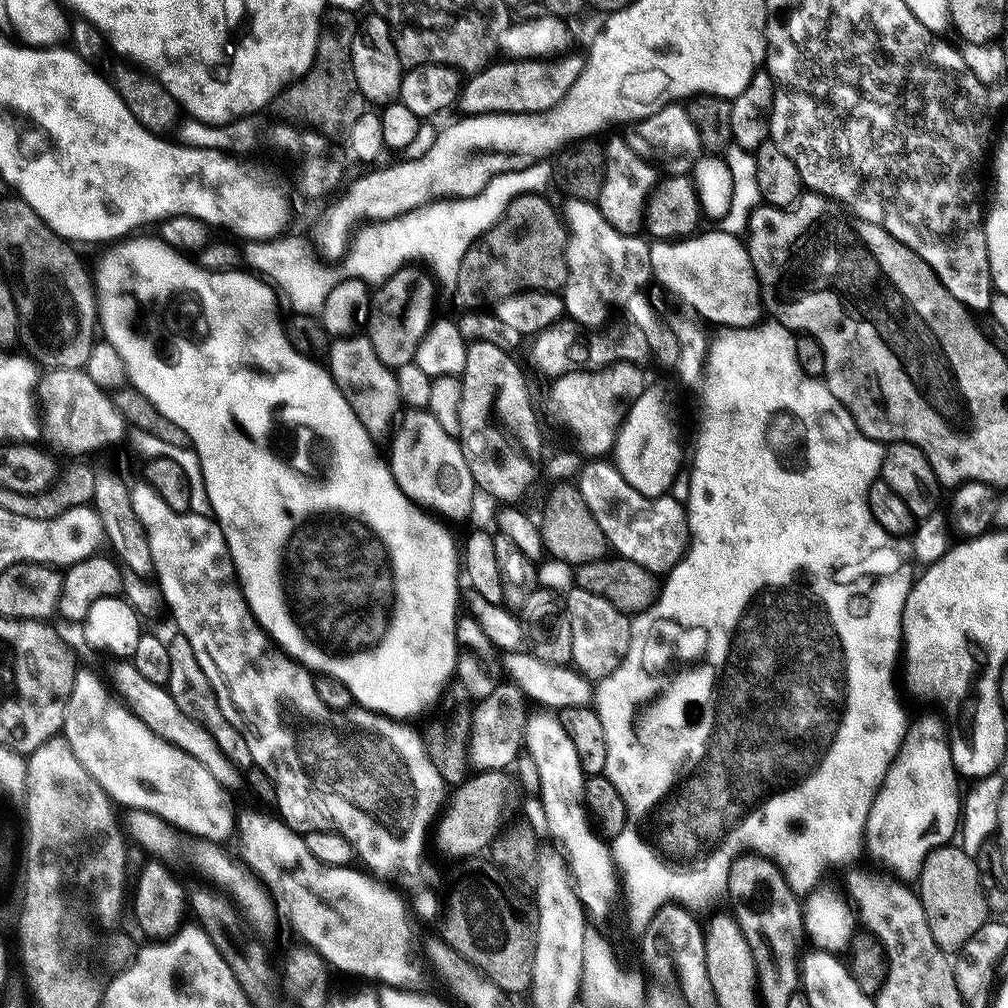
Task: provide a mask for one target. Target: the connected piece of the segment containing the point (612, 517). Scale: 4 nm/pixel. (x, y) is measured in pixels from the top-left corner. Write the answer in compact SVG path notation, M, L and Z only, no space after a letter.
M596 458L585 463L578 473L578 493L586 511L592 515L594 522L602 526L602 534L606 534L608 547L621 560L629 560L642 566L653 574L667 574L678 561L683 558L688 547L688 517L683 503L675 500L672 494L654 498L647 497L634 490L626 479L619 473L616 465L604 458Z

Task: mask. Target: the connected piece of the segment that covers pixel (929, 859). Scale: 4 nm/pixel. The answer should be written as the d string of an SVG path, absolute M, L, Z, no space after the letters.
M959 846L935 848L924 860L918 877L918 895L930 934L945 954L955 954L986 923L988 911L983 892L982 875L976 868L975 859L967 856Z

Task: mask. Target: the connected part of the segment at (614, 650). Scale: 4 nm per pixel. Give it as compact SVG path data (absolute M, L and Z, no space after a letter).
M575 586L569 588L568 596L566 592L563 601L564 613L570 618L572 664L589 680L599 682L613 673L626 658L630 650L632 621L629 613L618 610L618 606L610 606L606 598L598 598L598 594L590 594L590 590Z

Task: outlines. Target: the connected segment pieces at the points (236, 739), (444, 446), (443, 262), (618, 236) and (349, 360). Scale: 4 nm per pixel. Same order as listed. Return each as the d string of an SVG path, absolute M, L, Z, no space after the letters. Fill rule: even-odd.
M173 635L173 640L167 641L170 650L170 678L166 685L169 694L174 698L178 710L189 716L194 722L198 722L214 738L214 742L220 748L222 754L230 763L235 764L237 769L248 770L253 767L250 758L250 746L246 746L246 740L242 734L230 722L226 722L226 714L218 706L218 698L206 678L202 674L202 666L198 666L198 658L194 658L194 650L190 642L182 635Z
M427 410L405 411L391 436L392 449L386 452L386 459L396 485L421 508L449 521L462 519L471 510L472 495L477 495L478 489L472 481L470 466L466 466L459 439L446 434Z
M483 189L483 190L481 190L481 192L480 192L478 195L476 195L476 196L471 196L470 199L468 199L468 200L450 200L450 199L447 199L447 200L443 200L443 201L441 201L441 202L433 202L433 203L431 203L431 204L425 205L423 208L418 208L418 209L416 209L415 212L408 212L407 215L405 215L405 216L397 216L395 220L389 220L389 221L387 221L387 222L381 223L381 224L379 225L379 227L376 227L376 226L368 226L368 227L365 227L365 228L363 229L363 232L365 231L365 232L364 232L364 236L357 235L357 236L355 237L355 240L354 240L354 248L357 248L357 250L360 251L360 256L361 256L362 259L364 259L364 261L362 261L361 264L356 264L356 265L353 266L351 275L352 275L353 277L356 277L356 278L363 277L363 279L365 279L365 280L368 281L369 285L379 286L379 285L381 285L381 284L384 283L384 281L385 281L385 279L386 279L387 277L393 276L393 274L395 274L395 272L397 272L398 269L405 267L405 265L407 265L409 262L416 262L416 261L420 261L420 260L426 260L426 261L427 261L428 263L430 263L430 264L436 264L436 268L434 267L434 270L435 270L435 273L436 273L438 276L439 276L439 274L440 274L441 277L439 276L439 279L440 279L441 281L443 281L442 279L444 279L445 282L448 283L448 286L455 285L456 279L458 278L458 266L459 266L460 263L462 262L462 258L463 258L464 255L466 254L466 250L470 250L470 246L472 245L472 243L474 243L475 240L476 240L477 238L479 238L480 235L483 234L483 232L480 230L480 228L483 228L483 230L484 230L484 224L488 224L491 228L494 227L494 225L496 224L497 220L499 220L500 216L503 214L502 211L500 211L500 208L496 208L496 200L484 200L484 196L488 196L488 192L485 192L485 190ZM472 204L492 204L492 208L472 208ZM379 248L380 248L381 254L384 255L384 257L382 257L381 260L380 260L380 264L379 264L378 261L372 260L372 259L375 258L375 256L376 256L376 251L378 251Z
M568 198L563 202L562 219L568 225L569 235L568 282L562 289L564 307L569 317L580 320L588 316L585 324L596 326L600 322L596 316L608 316L610 312L605 304L598 302L604 300L604 296L612 296L612 292L604 292L604 276L596 276L596 284L588 284L588 288L584 288L584 284L580 284L580 280L584 280L584 268L600 268L600 272L604 272L604 268L651 268L651 250L644 252L644 246L649 241L640 234L627 236L614 230L593 201Z
M364 334L333 339L326 349L327 356L328 373L334 378L338 390L342 390L346 402L350 402L350 410L358 414L358 422L366 426L371 436L380 438L384 431L387 433L393 427L402 408L395 371L374 354L374 346Z

